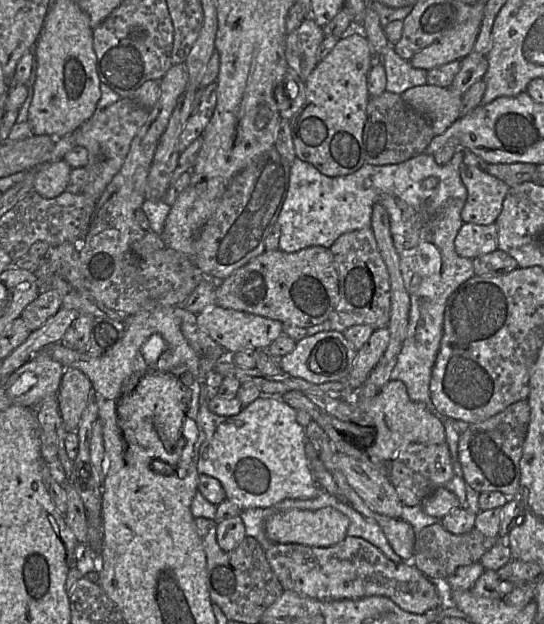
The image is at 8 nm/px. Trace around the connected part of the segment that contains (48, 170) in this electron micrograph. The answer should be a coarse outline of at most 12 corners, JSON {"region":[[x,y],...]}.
{"region":[[64,160],[38,166],[34,190],[46,199],[66,190]]}

